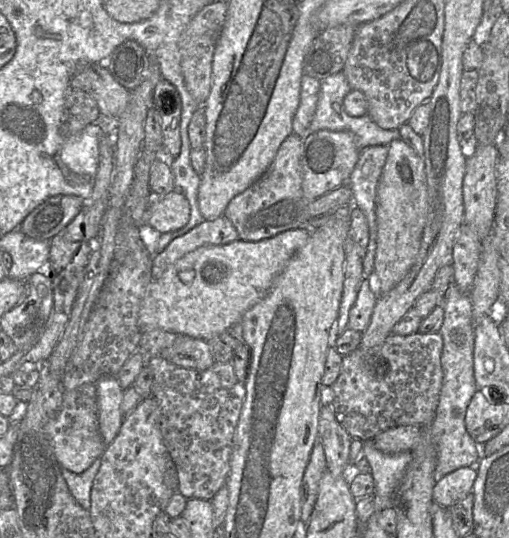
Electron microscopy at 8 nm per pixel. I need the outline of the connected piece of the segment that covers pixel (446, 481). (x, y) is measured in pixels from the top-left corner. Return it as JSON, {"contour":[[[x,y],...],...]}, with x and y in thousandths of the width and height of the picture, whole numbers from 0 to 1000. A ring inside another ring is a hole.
{"contour":[[[935,866],[906,868],[872,883],[855,896],[849,928],[853,935],[880,944],[927,913],[937,887]]]}

